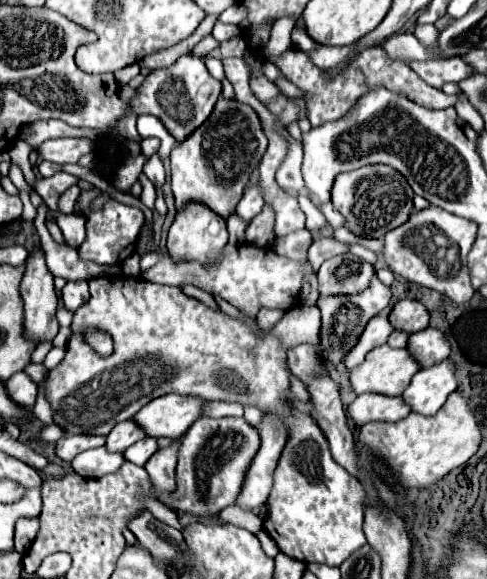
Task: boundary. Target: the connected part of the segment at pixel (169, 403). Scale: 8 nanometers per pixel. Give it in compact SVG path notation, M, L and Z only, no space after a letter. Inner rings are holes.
M169 393L147 403L139 413L135 413L133 421L147 431L147 437L177 439L195 423L195 419L199 419L201 403L203 399L199 397Z

